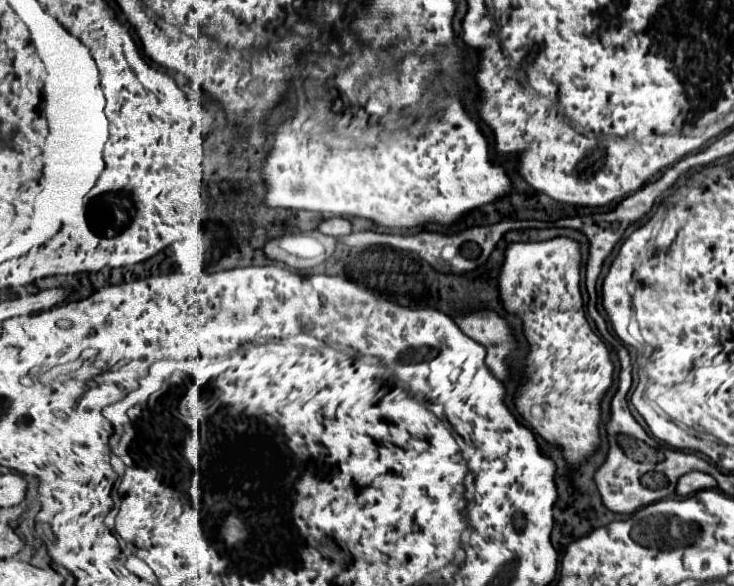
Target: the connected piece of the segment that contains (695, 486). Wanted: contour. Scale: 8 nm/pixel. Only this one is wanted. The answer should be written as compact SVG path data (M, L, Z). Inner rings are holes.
M690 471L690 475L682 477L678 487L676 487L676 493L682 495L682 497L688 497L692 493L698 493L702 489L716 489L718 483L714 477L706 475L706 473L698 473L698 471Z

